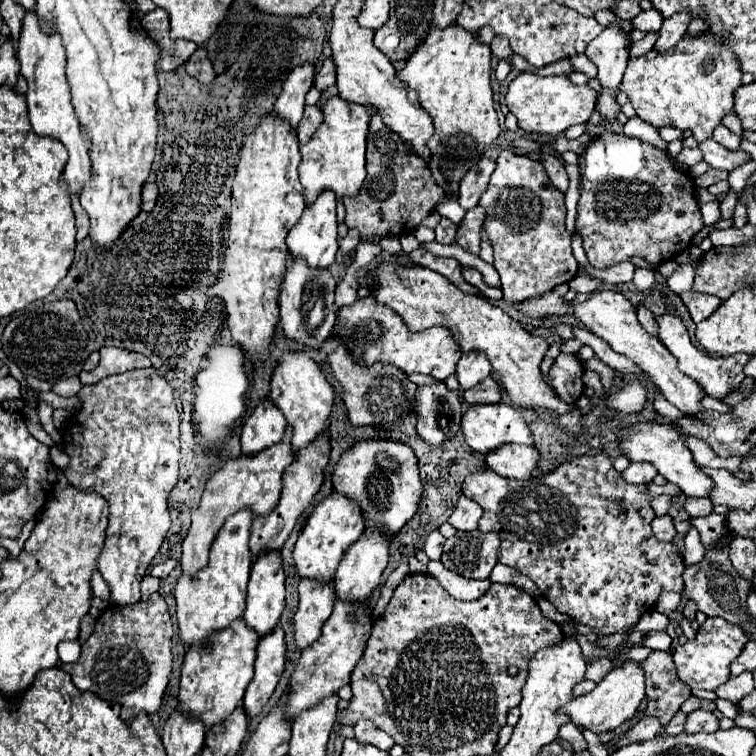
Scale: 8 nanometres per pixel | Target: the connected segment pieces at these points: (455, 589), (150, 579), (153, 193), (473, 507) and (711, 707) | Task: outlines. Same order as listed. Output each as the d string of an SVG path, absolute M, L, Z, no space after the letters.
M431 561L427 565L427 573L433 575L441 585L445 585L455 599L473 601L473 599L477 599L479 595L483 595L491 587L491 581L489 579L485 579L485 581L465 579L465 577L449 571L441 561Z
M145 575L145 577L143 577L143 581L141 581L140 590L141 590L141 600L147 601L151 593L159 591L159 579L155 579L153 575Z
M145 183L143 187L143 211L151 211L159 199L159 185L157 183Z
M461 497L453 515L449 517L449 523L457 529L457 531L473 531L477 527L477 521L481 519L481 507L467 499L467 497Z
M689 697L683 705L681 705L681 711L683 713L691 713L691 711L695 711L695 709L707 709L707 711L715 711L715 703L713 701L701 701L699 697Z

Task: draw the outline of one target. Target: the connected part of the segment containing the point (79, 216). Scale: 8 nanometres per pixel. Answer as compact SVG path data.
M71 199L71 205L73 205L73 213L75 213L75 225L77 228L76 242L83 241L89 234L90 220L89 215L85 213L85 209L79 205L79 199Z

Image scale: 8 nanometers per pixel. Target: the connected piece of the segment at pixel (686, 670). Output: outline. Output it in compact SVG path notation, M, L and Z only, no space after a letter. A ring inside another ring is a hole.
M717 617L707 619L703 627L697 631L695 639L688 640L683 647L677 645L675 649L673 661L679 679L687 683L691 689L715 691L717 687L729 681L729 665L741 653L745 641L745 631L741 631L741 627L733 627L731 623L725 623L725 619Z

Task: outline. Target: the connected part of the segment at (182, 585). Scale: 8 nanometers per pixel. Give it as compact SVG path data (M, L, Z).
M239 511L227 519L221 527L217 539L211 545L211 557L205 569L201 569L195 577L181 575L175 585L175 601L177 601L177 627L179 639L189 649L195 643L201 643L207 649L207 637L217 631L229 627L233 621L243 617L245 599L247 599L247 583L251 571L249 559L249 527L251 513Z

